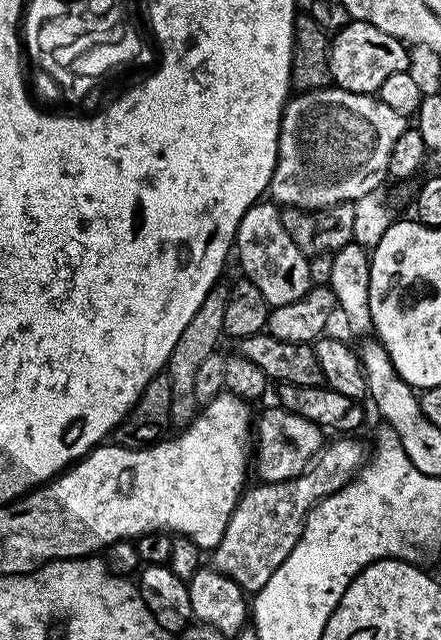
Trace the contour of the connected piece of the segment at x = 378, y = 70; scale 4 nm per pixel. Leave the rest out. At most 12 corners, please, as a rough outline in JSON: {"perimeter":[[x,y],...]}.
{"perimeter":[[349,20],[330,38],[332,82],[375,95],[409,69],[405,43]]}

